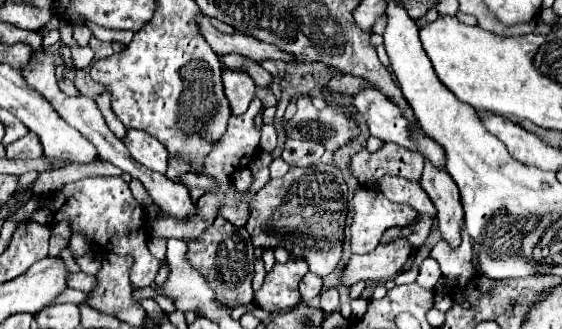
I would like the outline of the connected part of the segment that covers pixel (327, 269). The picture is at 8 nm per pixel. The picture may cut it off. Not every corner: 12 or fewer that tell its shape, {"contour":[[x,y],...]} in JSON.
{"contour":[[290,168],[252,198],[256,248],[284,246],[320,278],[342,260],[348,184]]}

